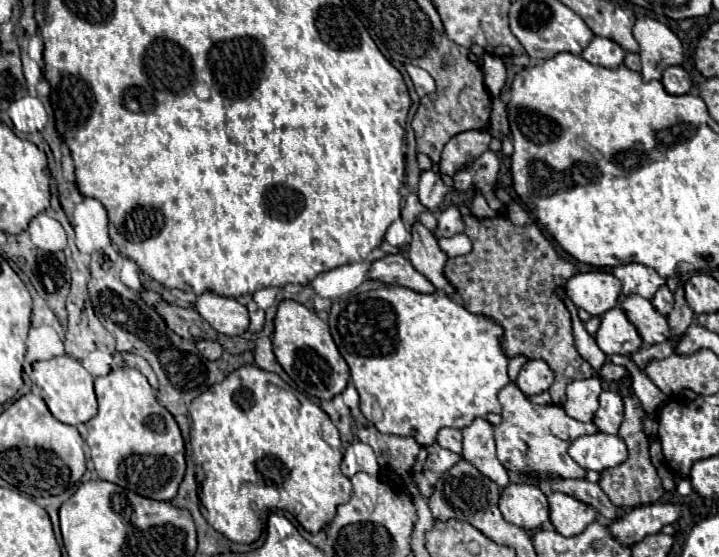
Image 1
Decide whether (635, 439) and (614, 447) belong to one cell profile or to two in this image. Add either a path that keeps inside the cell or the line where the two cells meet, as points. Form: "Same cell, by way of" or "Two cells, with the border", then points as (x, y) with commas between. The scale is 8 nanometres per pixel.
Two cells, with the border (602, 473), (608, 468), (619, 466), (628, 459), (628, 449), (625, 440), (618, 435)

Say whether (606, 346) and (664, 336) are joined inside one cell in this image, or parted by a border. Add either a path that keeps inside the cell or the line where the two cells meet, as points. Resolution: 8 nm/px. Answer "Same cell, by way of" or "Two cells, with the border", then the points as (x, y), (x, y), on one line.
Two cells, with the border (619, 305), (630, 319), (630, 322), (638, 329), (645, 345)

